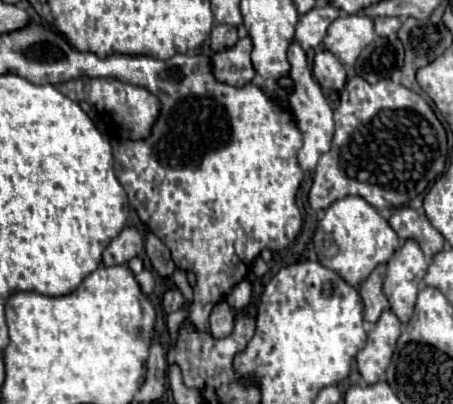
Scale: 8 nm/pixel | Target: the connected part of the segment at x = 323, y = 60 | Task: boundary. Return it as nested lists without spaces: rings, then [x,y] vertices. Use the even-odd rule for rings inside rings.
[[[328,50],[316,52],[312,74],[318,80],[318,84],[322,88],[328,88],[328,90],[342,90],[344,84],[346,84],[346,70],[344,70],[344,66]]]

